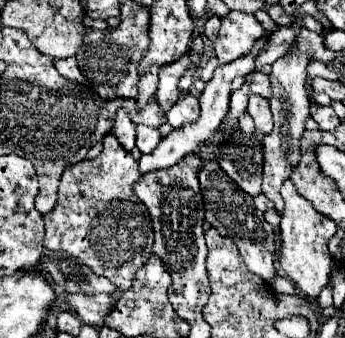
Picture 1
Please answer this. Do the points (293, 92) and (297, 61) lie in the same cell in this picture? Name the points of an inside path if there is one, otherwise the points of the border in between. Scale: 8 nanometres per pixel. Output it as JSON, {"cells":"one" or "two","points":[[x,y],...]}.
{"cells":"one","points":[[293,76]]}

